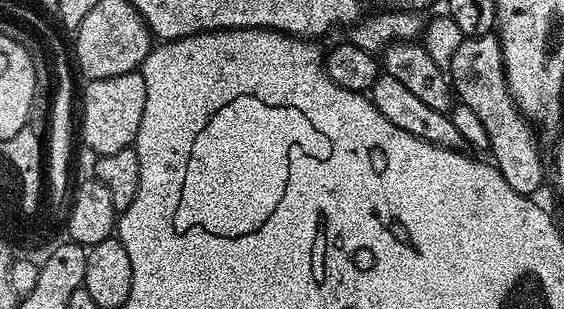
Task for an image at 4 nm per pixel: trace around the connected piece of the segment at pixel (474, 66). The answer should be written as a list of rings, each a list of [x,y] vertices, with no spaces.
[[[490,33],[477,38],[465,38],[446,73],[458,102],[470,108],[482,120],[489,136],[488,150],[493,154],[491,157],[504,175],[506,184],[510,184],[510,188],[514,188],[514,192],[519,194],[535,195],[535,190],[544,182],[544,158],[540,155],[539,142],[541,139],[510,96],[499,37]]]

